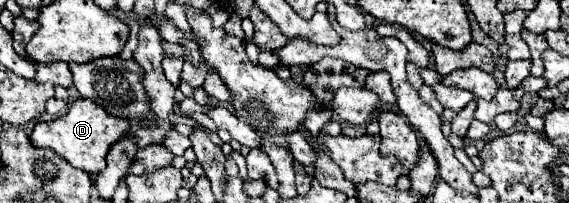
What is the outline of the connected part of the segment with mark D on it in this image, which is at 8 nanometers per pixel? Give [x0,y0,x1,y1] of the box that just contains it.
[30,98,130,174]

